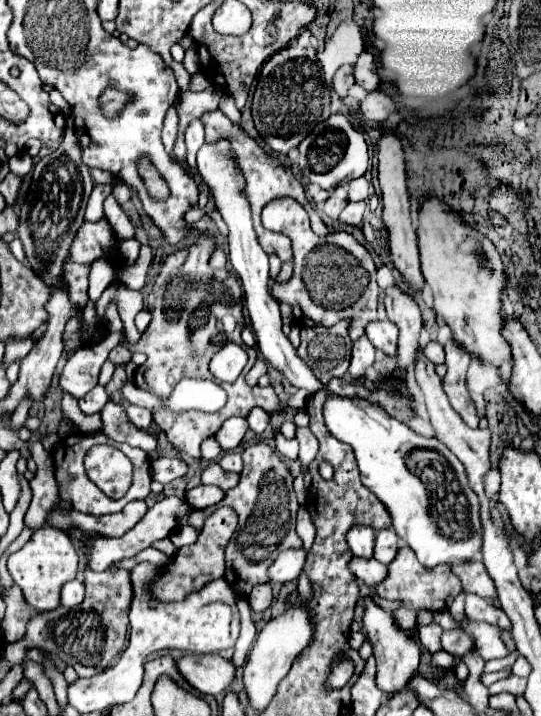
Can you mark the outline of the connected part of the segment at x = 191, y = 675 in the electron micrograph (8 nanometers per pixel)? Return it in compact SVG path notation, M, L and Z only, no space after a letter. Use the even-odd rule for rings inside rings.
M184 655L178 661L178 669L194 689L206 695L218 695L228 689L236 673L234 663L220 655Z

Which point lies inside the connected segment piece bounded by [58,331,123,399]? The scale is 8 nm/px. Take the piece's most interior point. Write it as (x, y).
(80, 375)

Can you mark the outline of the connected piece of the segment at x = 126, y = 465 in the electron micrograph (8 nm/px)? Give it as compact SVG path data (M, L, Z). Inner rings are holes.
M109 445L93 446L84 458L90 481L94 481L108 497L120 499L132 483L132 463L120 450Z

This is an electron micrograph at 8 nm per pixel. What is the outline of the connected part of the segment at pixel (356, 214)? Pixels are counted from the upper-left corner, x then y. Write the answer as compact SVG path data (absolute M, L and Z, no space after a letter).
M360 201L360 203L348 203L346 209L340 213L340 223L348 223L348 225L360 225L362 217L364 217L364 211L366 211L368 203L366 201Z

